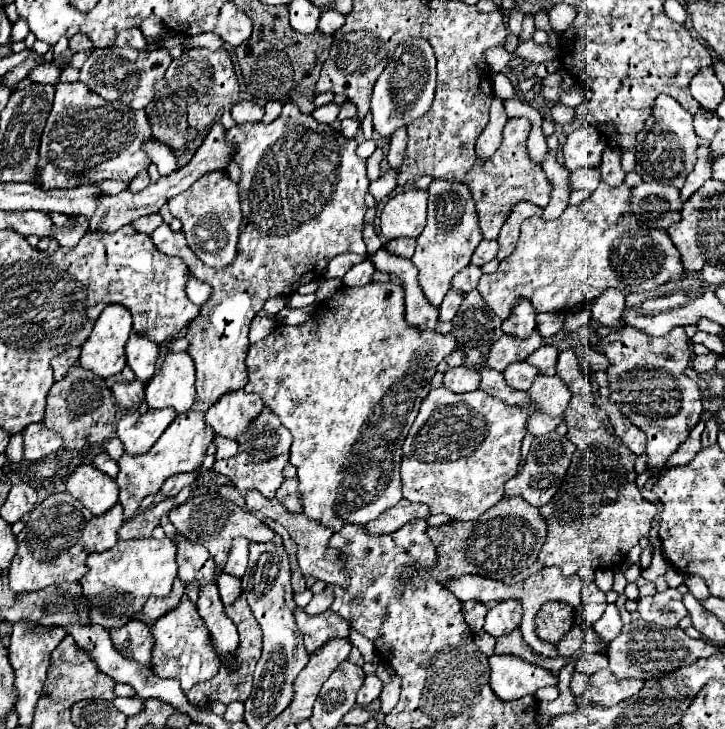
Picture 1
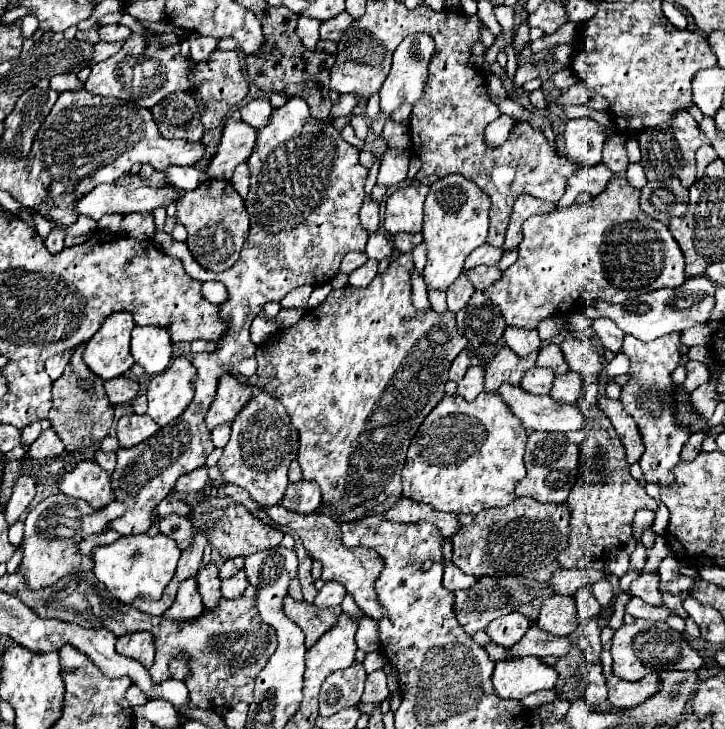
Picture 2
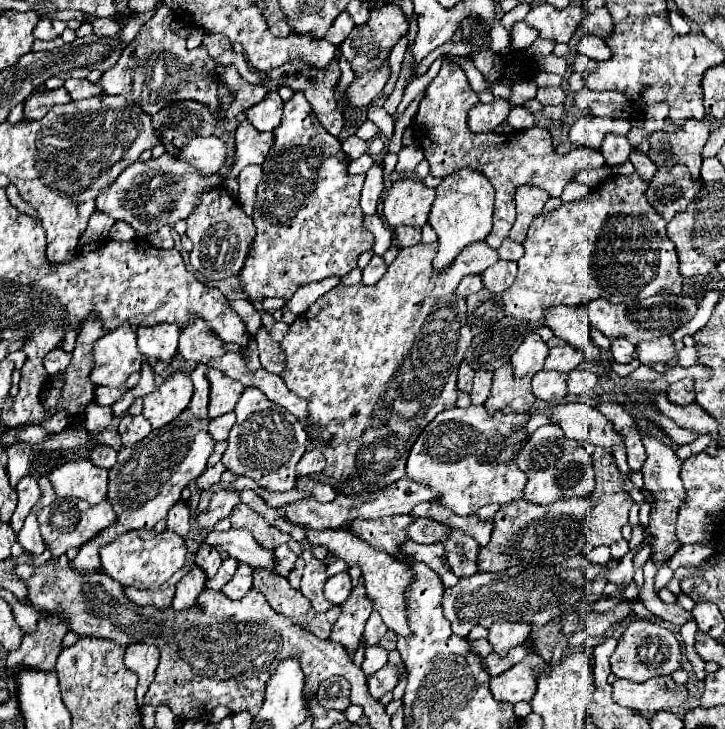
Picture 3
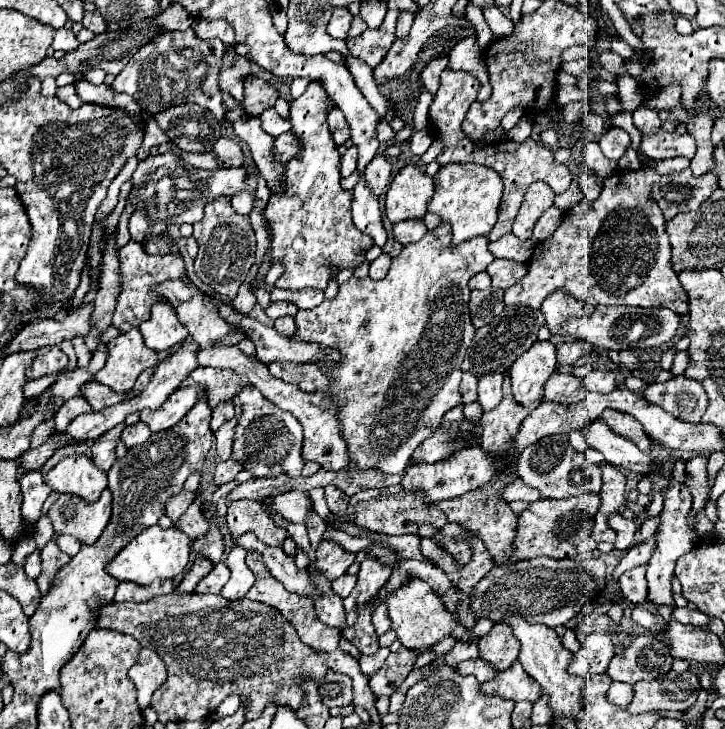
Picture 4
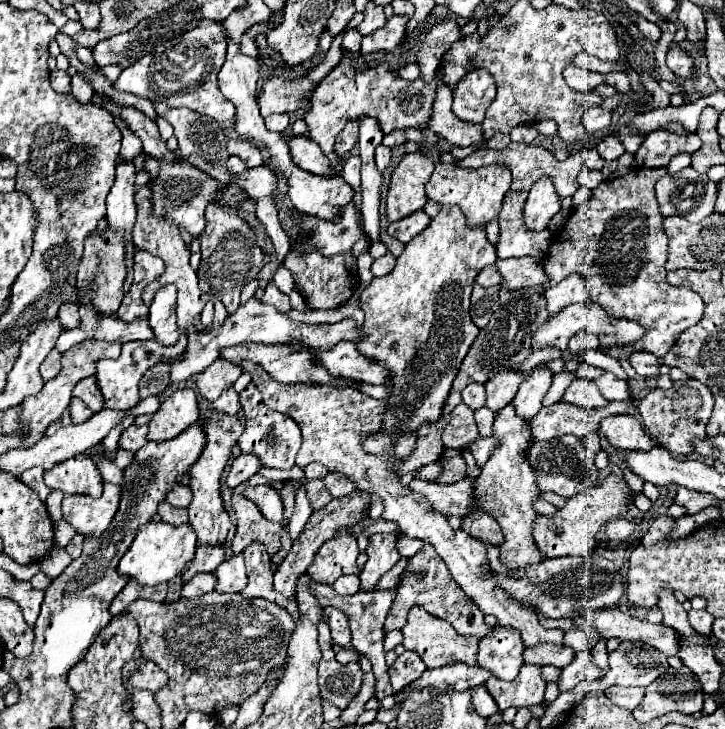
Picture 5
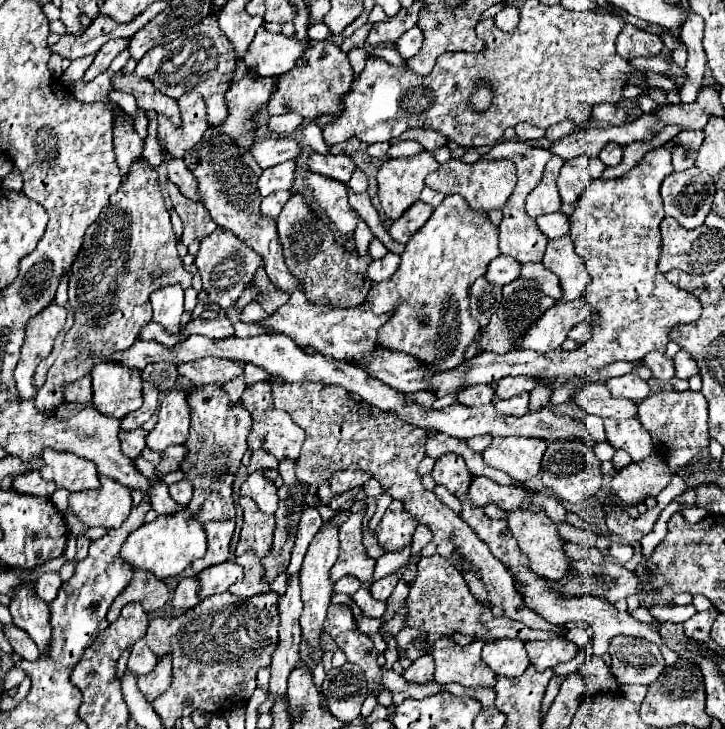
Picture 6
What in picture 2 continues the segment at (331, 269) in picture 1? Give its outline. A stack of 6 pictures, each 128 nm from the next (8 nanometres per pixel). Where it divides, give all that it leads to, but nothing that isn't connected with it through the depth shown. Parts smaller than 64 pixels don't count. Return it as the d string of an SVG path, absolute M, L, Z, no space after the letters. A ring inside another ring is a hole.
M350 252L344 260L342 260L342 272L354 272L356 268L360 268L364 262L368 260L368 256L364 254L364 252L360 252L360 254L356 254L356 252Z

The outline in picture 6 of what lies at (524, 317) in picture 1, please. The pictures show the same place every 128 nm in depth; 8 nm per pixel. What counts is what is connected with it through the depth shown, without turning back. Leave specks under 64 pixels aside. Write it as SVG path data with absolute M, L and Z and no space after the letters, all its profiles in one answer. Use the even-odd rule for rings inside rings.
M530 394L516 396L510 400L494 400L494 408L498 408L498 412L506 416L524 416L528 414L528 396Z

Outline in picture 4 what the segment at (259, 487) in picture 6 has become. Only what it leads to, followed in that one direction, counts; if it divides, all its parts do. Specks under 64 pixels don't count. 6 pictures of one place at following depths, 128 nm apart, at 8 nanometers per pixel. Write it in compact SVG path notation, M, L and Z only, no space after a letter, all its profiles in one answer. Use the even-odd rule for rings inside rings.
M284 492L276 496L266 496L260 502L264 502L272 512L278 512L284 520L290 520L294 524L306 524L310 498L306 498L304 492Z

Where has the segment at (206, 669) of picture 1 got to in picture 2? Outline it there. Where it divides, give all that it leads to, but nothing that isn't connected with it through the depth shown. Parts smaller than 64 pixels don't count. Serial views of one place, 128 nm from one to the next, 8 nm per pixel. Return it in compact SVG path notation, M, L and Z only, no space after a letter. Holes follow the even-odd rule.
M188 578L180 584L176 600L164 612L164 616L174 618L174 620L190 620L190 618L200 616L202 610L204 610L204 604L198 594L198 582L196 582L196 578ZM180 654L178 658L172 658L170 670L172 670L172 676L174 676L174 678L186 680L186 678L188 678L188 662L186 662L186 656Z

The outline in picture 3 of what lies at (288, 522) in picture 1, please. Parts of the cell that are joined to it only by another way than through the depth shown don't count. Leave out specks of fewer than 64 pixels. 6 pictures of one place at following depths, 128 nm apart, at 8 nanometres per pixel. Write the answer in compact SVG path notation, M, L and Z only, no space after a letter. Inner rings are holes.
M306 528L306 536L310 540L312 546L326 546L328 552L336 554L340 560L346 560L348 566L360 564L362 568L362 578L368 590L368 596L374 600L374 610L378 610L382 614L384 624L394 630L398 636L410 636L410 626L408 626L408 616L406 616L406 596L404 592L408 590L408 586L412 584L412 576L414 572L410 570L410 566L398 562L394 556L388 556L382 550L372 548L368 542L356 538L354 534L350 534L348 530L324 530L324 532L308 532Z

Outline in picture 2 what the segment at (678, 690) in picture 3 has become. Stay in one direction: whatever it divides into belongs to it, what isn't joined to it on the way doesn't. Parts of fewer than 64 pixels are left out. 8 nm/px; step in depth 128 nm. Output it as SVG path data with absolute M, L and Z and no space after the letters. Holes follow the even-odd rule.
M652 674L652 676L642 678L640 682L628 682L628 680L612 676L606 680L606 686L608 686L608 702L612 706L632 708L646 702L650 696L658 692L660 676Z

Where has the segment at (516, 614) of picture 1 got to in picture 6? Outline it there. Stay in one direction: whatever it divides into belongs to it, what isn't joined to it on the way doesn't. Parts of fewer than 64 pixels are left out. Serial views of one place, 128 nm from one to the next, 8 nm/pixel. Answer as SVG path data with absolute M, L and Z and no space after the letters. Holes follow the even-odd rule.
M502 638L496 644L484 644L482 660L498 676L508 676L508 678L520 676L530 666L530 658L526 654L524 642L508 640L508 638Z

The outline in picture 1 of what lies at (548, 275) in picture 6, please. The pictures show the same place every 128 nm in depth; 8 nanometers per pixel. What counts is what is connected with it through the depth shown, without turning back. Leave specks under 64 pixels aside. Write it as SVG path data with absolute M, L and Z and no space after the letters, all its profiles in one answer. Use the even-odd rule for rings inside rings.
M470 264L468 268L460 270L460 274L454 276L454 280L452 280L452 288L460 288L460 290L466 294L466 292L470 292L470 290L476 288L480 276L482 276L482 270L480 270L478 266Z

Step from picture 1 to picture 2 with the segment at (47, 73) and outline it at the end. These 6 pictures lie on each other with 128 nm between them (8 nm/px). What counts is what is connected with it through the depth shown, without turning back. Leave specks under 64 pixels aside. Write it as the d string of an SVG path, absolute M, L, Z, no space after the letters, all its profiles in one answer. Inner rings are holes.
M60 74L50 78L50 88L56 92L68 92L68 90L82 90L84 82L78 80L76 74Z

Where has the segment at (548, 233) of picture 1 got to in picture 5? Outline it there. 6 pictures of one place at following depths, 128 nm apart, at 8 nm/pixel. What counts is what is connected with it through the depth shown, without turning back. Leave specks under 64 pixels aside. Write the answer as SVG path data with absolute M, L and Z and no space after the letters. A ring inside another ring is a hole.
M636 168L622 178L604 180L592 190L590 198L572 210L566 228L552 238L544 258L544 270L550 282L544 288L524 288L522 292L544 294L548 286L578 272L590 284L590 298L610 316L634 320L646 332L640 340L624 346L602 348L612 358L624 360L634 352L652 352L662 358L676 338L694 326L704 314L702 298L666 282L668 238L662 230L662 214L654 194L654 184L666 174L666 168Z

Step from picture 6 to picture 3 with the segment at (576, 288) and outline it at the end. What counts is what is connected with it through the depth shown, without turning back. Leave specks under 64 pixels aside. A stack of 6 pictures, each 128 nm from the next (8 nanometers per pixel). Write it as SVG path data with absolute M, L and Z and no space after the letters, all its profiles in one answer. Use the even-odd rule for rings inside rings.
M552 306L544 312L544 320L556 338L582 350L586 360L594 364L594 360L600 358L600 350L590 338L588 312L584 306Z

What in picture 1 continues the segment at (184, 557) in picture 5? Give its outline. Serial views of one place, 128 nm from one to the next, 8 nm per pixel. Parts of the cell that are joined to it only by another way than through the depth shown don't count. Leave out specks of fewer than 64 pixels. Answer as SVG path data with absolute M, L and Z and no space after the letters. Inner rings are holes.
M138 538L138 540L118 540L114 548L108 552L92 552L88 556L88 574L80 580L84 596L90 602L90 624L102 624L104 628L122 628L128 622L128 616L134 616L142 610L144 602L150 596L168 596L172 590L172 582L176 578L176 546L170 538Z

